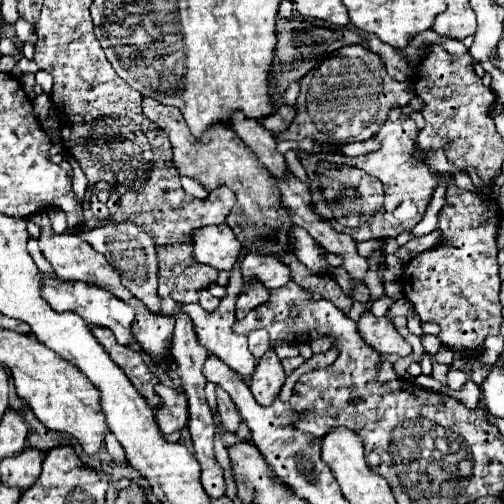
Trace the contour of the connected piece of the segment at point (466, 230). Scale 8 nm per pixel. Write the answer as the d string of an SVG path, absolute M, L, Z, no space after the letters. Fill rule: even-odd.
M450 173L442 175L442 181L448 181L446 205L438 215L438 231L442 233L442 245L424 251L414 257L404 269L404 295L414 305L414 311L420 315L422 321L434 321L440 325L438 339L442 345L458 349L458 351L476 351L482 347L488 335L498 335L502 325L502 305L498 301L500 293L500 277L498 277L498 247L496 247L496 233L500 227L500 209L496 201L484 199L480 193L468 193L454 185Z

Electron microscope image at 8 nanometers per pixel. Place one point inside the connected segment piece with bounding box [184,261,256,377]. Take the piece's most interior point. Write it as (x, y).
(214, 330)

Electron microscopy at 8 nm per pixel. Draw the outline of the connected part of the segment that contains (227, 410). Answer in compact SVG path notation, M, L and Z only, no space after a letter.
M216 387L216 403L218 403L218 413L222 417L222 423L228 431L236 431L240 425L240 417L236 413L236 407L230 399L230 395L226 391L222 391L220 387Z

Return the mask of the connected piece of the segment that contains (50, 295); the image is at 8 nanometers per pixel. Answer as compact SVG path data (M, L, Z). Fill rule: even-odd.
M44 275L44 291L42 291L44 299L50 303L50 307L58 313L62 311L76 311L90 327L106 327L116 335L116 341L120 345L134 345L136 337L132 335L132 321L134 321L134 309L130 305L126 305L124 301L120 301L118 297L114 297L112 293L96 287L96 285L88 285L84 281L70 281L70 283L60 283L56 279L50 279L48 275Z

